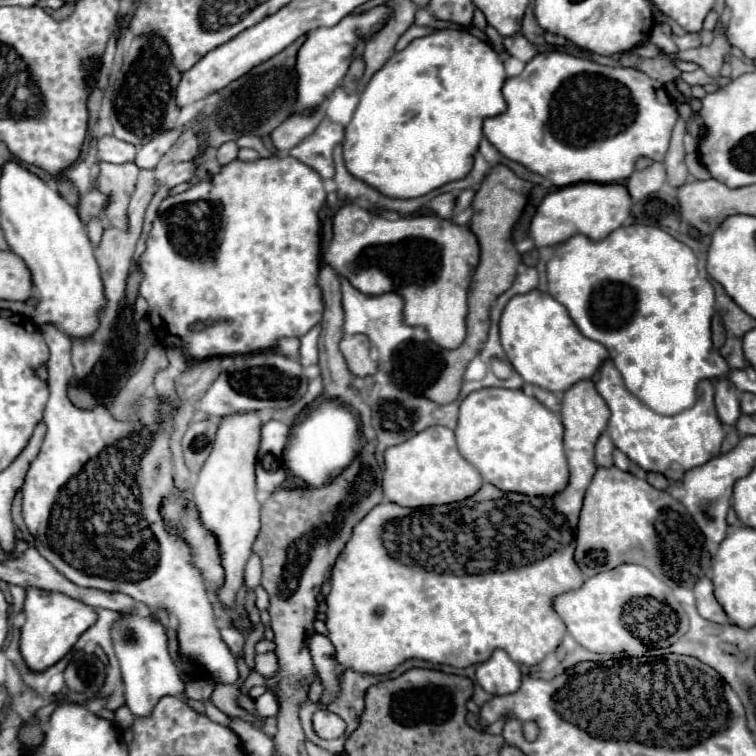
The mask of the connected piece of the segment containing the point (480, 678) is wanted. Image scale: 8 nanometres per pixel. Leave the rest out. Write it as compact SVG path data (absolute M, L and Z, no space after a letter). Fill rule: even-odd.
M495 650L487 662L477 666L475 676L477 684L493 696L511 694L521 684L521 670L505 650Z

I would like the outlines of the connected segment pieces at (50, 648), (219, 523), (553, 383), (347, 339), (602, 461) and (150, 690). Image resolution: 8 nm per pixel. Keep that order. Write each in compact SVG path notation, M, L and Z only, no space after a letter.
M27 586L25 592L27 598L23 612L27 620L21 628L21 654L29 668L39 672L61 660L71 650L77 638L97 622L97 610L63 592L47 592L35 586Z
M259 412L233 414L223 418L213 452L205 466L197 474L193 488L193 502L199 512L201 524L217 538L221 552L221 564L225 568L225 584L217 590L217 598L225 608L235 606L237 592L243 586L245 564L251 556L251 546L259 534L259 502L255 496L255 470L253 462L257 456L261 418Z
M541 290L511 298L503 310L499 326L501 346L513 368L525 382L551 392L565 392L575 382L589 380L607 358L605 346L585 338L569 318L565 306Z
M345 334L339 342L339 348L341 348L341 354L343 354L343 358L347 362L347 368L351 370L353 376L375 374L377 364L369 358L369 338L367 336Z
M603 432L595 444L595 462L597 466L613 466L613 458L611 458L611 452L613 452L613 440L607 432Z
M123 614L123 620L113 626L113 646L123 672L125 704L133 716L151 716L157 702L167 694L183 698L183 682L169 658L165 630L155 618L149 614Z

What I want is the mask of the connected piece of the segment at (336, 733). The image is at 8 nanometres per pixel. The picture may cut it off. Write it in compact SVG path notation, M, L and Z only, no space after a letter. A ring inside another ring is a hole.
M317 710L313 714L313 730L319 738L339 738L345 732L345 722L327 710Z

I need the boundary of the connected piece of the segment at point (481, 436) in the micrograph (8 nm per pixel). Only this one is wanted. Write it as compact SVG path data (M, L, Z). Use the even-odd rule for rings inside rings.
M483 388L471 392L459 406L459 424L455 428L459 454L471 462L485 482L505 492L521 492L527 496L549 496L565 488L569 478L567 460L563 452L563 426L561 416L547 410L537 398L527 396L523 390Z

